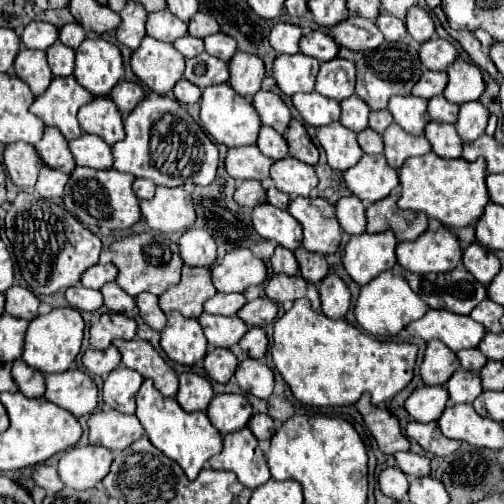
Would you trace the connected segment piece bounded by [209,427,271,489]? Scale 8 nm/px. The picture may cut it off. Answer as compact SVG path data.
M247 427L241 431L229 433L223 439L223 451L209 459L209 467L233 471L239 483L243 483L249 489L261 487L271 479L267 461L257 445L257 439Z

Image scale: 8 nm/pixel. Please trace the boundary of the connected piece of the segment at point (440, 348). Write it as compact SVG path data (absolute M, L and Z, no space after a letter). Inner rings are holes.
M437 339L427 343L425 357L421 363L421 379L425 385L443 385L457 369L457 355L445 343Z

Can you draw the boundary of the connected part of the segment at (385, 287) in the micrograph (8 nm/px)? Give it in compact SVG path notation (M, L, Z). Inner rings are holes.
M389 269L375 277L371 283L363 285L355 305L355 317L359 325L375 337L393 337L403 331L409 323L421 319L427 311L429 307L409 289L405 277L401 275L401 269Z

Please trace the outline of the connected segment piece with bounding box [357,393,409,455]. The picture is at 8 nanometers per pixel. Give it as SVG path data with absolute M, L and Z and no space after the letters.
M365 393L357 401L357 409L363 415L363 421L371 435L375 435L379 449L385 455L395 455L399 451L409 451L409 439L401 433L397 417L387 411L371 405L371 397Z

